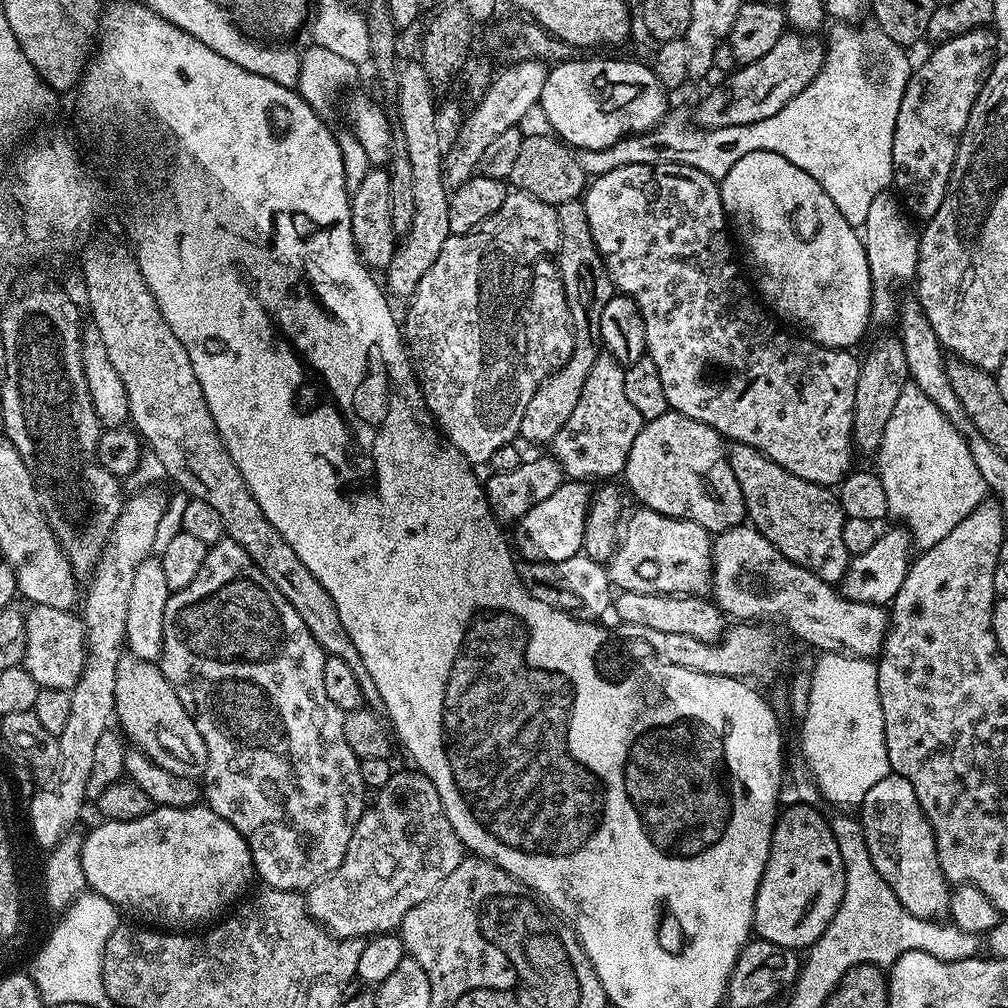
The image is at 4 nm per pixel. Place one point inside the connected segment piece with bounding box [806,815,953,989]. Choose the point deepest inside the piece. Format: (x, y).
(870, 926)

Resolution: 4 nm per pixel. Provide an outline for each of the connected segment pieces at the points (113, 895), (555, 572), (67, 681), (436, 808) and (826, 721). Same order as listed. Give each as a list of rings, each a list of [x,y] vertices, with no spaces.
[[[156,806],[133,820],[104,820],[79,845],[79,850],[85,882],[93,893],[108,899],[121,913],[133,912],[140,922],[169,934],[188,934],[199,929],[199,924],[211,925],[245,895],[248,883],[254,880],[248,843],[230,822],[207,806]]]
[[[579,555],[566,558],[562,562],[524,562],[519,565],[520,580],[534,598],[546,602],[563,612],[569,612],[578,620],[599,621],[600,615],[608,608],[612,600],[614,585],[608,579],[607,567],[599,560],[591,560],[589,556]]]
[[[36,606],[27,613],[28,650],[24,654],[23,667],[39,682],[41,688],[72,689],[84,674],[86,649],[90,639],[87,627],[75,611]]]
[[[397,771],[390,778],[390,782],[386,782],[386,786],[375,793],[376,804],[369,803],[364,809],[362,818],[354,826],[354,834],[350,838],[350,846],[346,850],[346,858],[342,862],[342,866],[338,866],[338,870],[334,870],[331,876],[325,876],[324,879],[321,880],[319,884],[313,886],[313,888],[307,889],[307,915],[311,917],[321,929],[327,930],[337,940],[371,938],[377,934],[388,934],[393,930],[399,929],[404,915],[414,906],[418,906],[418,902],[426,902],[434,895],[438,890],[438,886],[442,886],[442,882],[446,878],[450,878],[450,874],[454,874],[454,870],[466,859],[466,849],[464,845],[461,844],[458,834],[454,834],[454,830],[446,818],[444,807],[438,798],[438,790],[434,790],[432,783],[422,774],[415,775],[416,776],[411,776],[408,772]]]
[[[840,650],[828,651],[832,652],[817,662],[812,681],[808,684],[808,709],[804,712],[804,760],[808,763],[810,776],[812,771],[813,778],[830,803],[859,806],[864,803],[870,786],[882,782],[882,778],[890,774],[882,702],[878,698],[878,674],[871,659]]]

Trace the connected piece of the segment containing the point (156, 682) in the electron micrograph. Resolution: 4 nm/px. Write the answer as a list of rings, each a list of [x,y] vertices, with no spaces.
[[[135,658],[121,659],[116,671],[115,717],[120,718],[125,732],[145,755],[162,770],[170,770],[176,776],[203,777],[208,765],[206,742],[198,734],[198,726],[174,690],[174,686],[164,677],[163,671],[154,669],[145,661]]]

